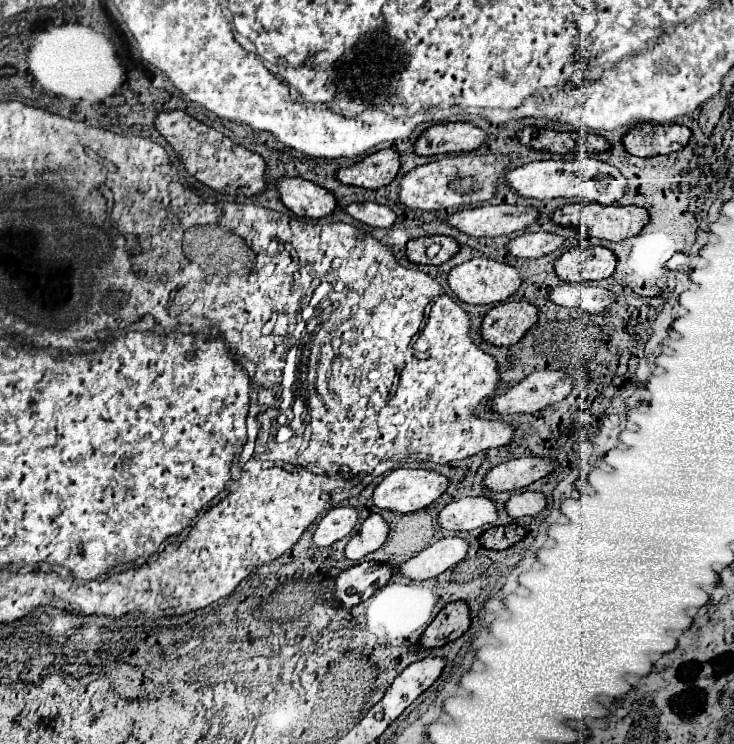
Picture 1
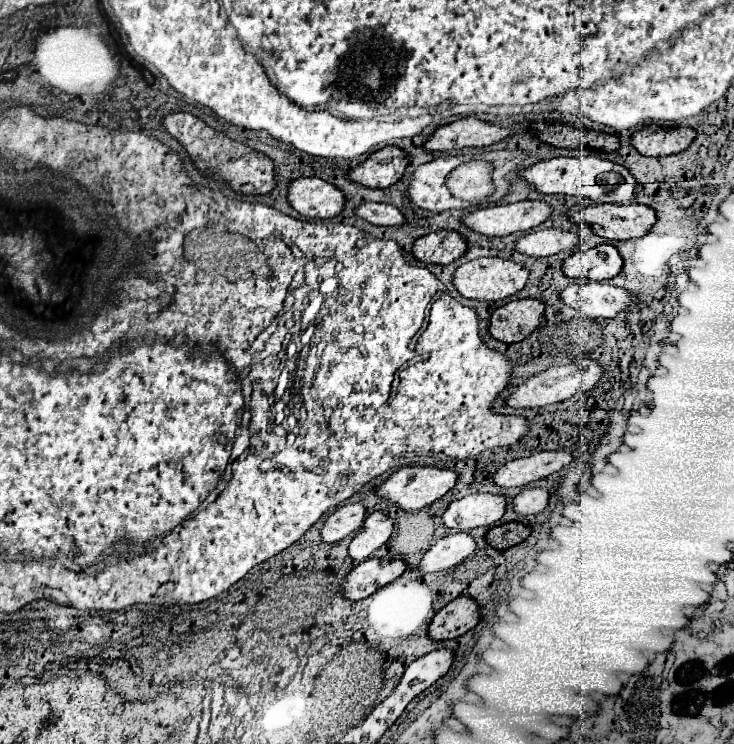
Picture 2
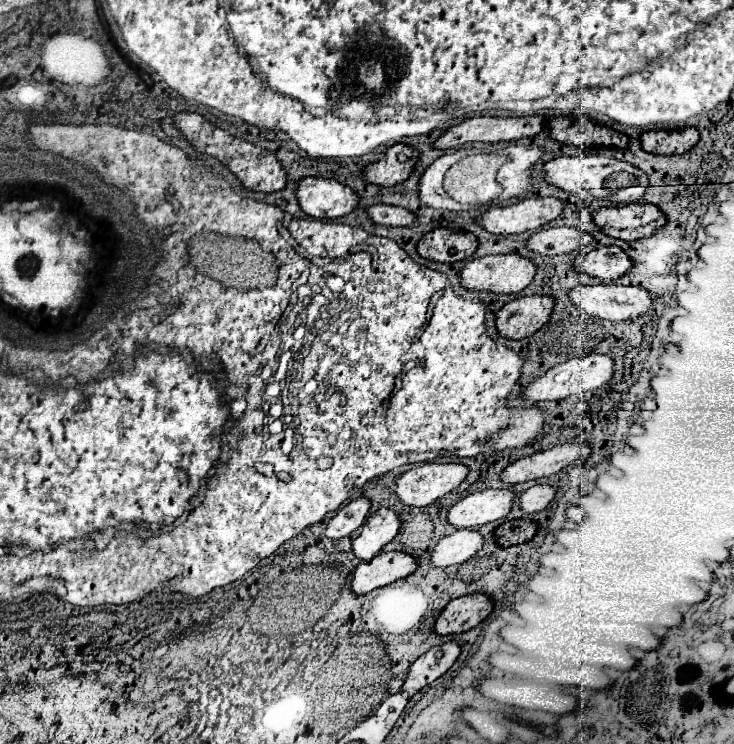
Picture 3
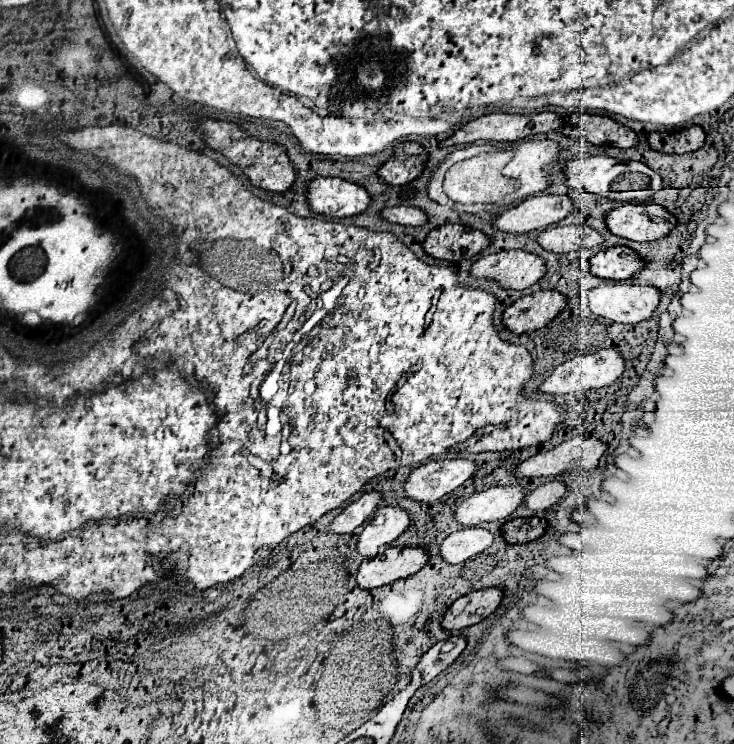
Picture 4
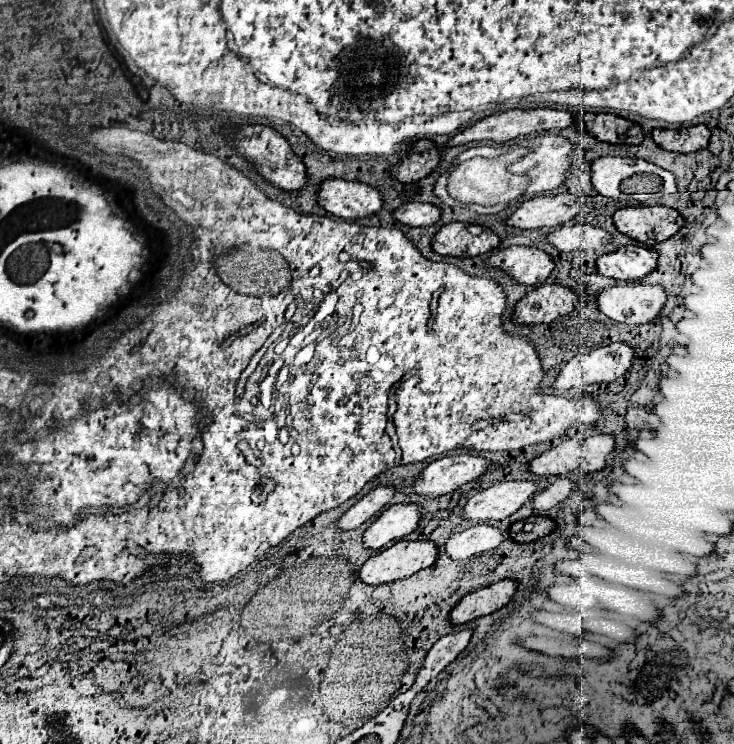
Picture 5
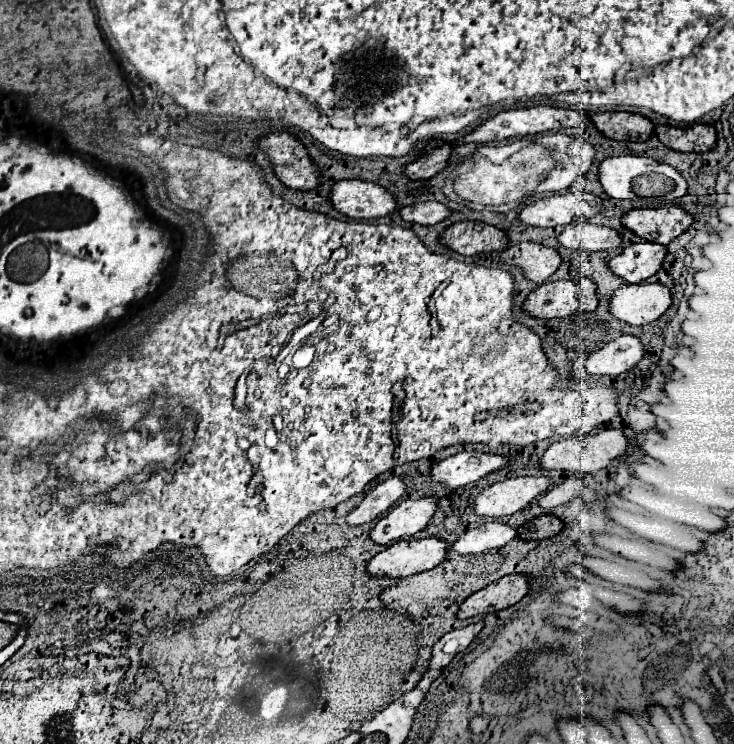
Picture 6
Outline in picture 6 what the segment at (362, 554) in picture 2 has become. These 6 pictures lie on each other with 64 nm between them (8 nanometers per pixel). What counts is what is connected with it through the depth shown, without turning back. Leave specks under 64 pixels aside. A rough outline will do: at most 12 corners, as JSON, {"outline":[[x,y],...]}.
{"outline":[[436,496],[396,504],[370,532],[378,544],[412,538],[438,510]]}

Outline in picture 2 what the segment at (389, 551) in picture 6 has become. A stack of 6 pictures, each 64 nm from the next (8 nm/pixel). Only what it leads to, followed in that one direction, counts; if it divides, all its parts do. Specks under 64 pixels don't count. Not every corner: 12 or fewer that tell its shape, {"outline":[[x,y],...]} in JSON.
{"outline":[[368,558],[348,574],[344,596],[362,600],[406,572],[400,558]]}

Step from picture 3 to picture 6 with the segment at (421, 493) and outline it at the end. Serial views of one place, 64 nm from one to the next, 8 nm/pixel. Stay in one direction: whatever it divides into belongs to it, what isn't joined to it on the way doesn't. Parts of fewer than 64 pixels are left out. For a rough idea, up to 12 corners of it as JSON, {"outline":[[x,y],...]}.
{"outline":[[460,452],[432,466],[448,488],[476,482],[512,458]]}

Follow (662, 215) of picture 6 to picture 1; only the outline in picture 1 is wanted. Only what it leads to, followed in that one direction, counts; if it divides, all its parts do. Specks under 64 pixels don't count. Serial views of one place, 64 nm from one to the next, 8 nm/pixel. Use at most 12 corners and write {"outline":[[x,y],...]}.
{"outline":[[568,204],[560,226],[582,226],[594,238],[620,242],[642,232],[640,206]]}

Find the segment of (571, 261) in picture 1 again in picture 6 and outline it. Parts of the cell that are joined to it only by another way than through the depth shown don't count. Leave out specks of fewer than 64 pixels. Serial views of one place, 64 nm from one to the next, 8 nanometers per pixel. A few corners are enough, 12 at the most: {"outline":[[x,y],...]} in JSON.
{"outline":[[662,244],[626,246],[608,266],[630,284],[654,276],[668,250]]}

